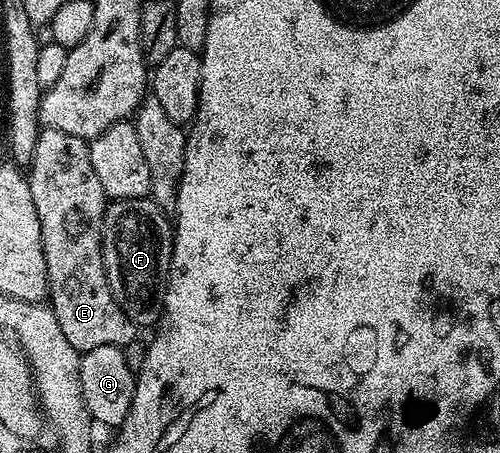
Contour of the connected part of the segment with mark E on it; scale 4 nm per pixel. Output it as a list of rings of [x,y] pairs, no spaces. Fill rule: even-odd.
[[[42,128],[37,136],[33,157],[27,166],[27,176],[31,187],[31,199],[35,199],[35,215],[39,215],[39,227],[43,235],[43,255],[47,259],[49,276],[48,304],[55,319],[59,319],[59,328],[67,338],[67,343],[82,354],[95,351],[95,347],[120,345],[138,340],[139,329],[121,310],[115,295],[109,286],[105,274],[105,264],[101,254],[101,224],[105,218],[107,198],[95,167],[91,167],[89,141],[84,137],[67,135],[67,131]]]

